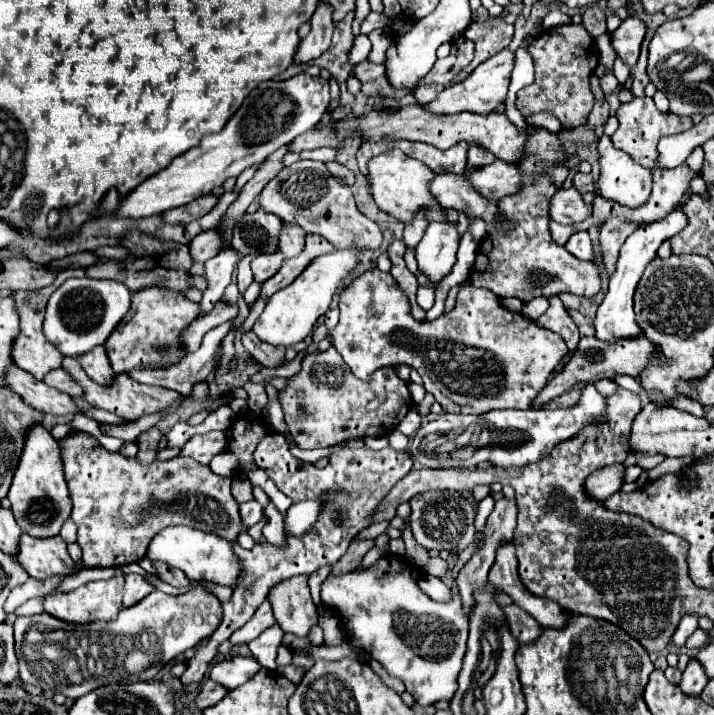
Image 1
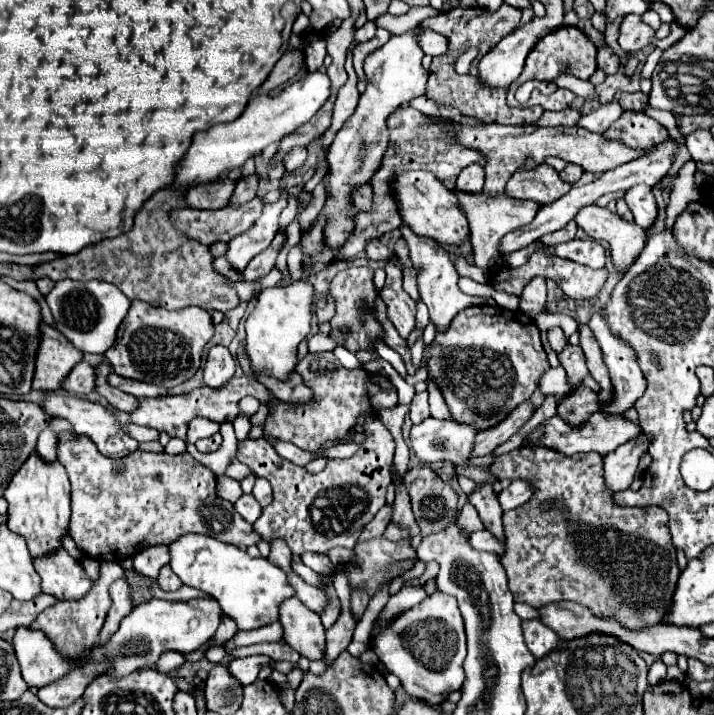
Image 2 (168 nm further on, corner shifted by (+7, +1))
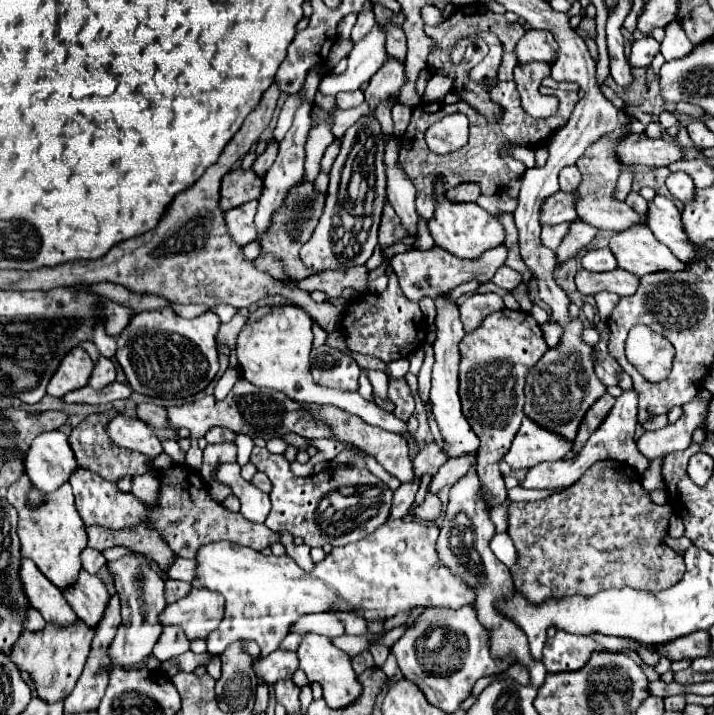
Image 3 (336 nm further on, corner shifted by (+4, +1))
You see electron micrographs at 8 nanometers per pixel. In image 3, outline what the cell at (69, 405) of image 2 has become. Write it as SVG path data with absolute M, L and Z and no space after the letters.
M115 415L107 423L107 435L113 445L117 445L121 449L139 451L147 457L157 457L163 451L159 439L151 431L151 427L137 417Z

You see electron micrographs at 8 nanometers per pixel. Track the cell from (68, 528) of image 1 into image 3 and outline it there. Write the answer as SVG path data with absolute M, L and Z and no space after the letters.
M91 547L83 549L83 553L81 553L81 565L83 565L83 569L85 569L87 573L97 575L97 571L99 571L105 563L107 563L107 559L103 557L101 551L91 549Z

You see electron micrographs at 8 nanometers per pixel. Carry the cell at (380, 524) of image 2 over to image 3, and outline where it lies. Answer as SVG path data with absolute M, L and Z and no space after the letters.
M415 477L413 483L403 483L403 485L393 493L393 505L391 505L389 521L401 519L401 517L407 515L407 509L411 507L417 489L419 489L419 477Z

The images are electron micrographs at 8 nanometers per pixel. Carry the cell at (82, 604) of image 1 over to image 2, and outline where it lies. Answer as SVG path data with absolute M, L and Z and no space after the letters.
M100 561L100 579L94 583L92 591L78 599L78 601L58 601L56 605L44 609L34 623L28 625L28 629L36 629L36 631L42 631L54 645L54 649L66 657L66 661L80 661L86 651L90 651L96 643L98 643L98 633L104 625L104 619L106 619L106 613L110 609L110 595L108 595L108 589L110 585L124 577L124 569L114 563L114 561Z

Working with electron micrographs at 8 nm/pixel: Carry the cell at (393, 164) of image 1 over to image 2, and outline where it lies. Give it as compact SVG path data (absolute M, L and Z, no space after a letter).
M430 171L402 173L394 181L394 195L400 203L400 215L404 223L414 233L432 237L440 245L454 245L454 247L462 247L462 243L468 239L470 233L468 219L464 219L464 209L460 207L456 193L448 191Z

